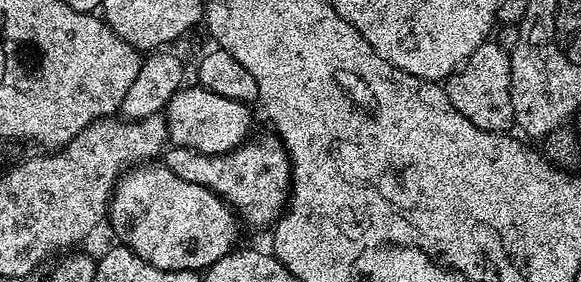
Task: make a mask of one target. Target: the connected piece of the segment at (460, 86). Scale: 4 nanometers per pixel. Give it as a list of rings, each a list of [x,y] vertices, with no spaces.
[[[489,40],[482,43],[463,64],[456,67],[454,73],[449,74],[443,83],[446,96],[450,104],[470,124],[483,130],[504,132],[513,125],[512,101],[510,100],[510,84],[512,83],[512,60],[510,54],[503,51],[496,41]]]

